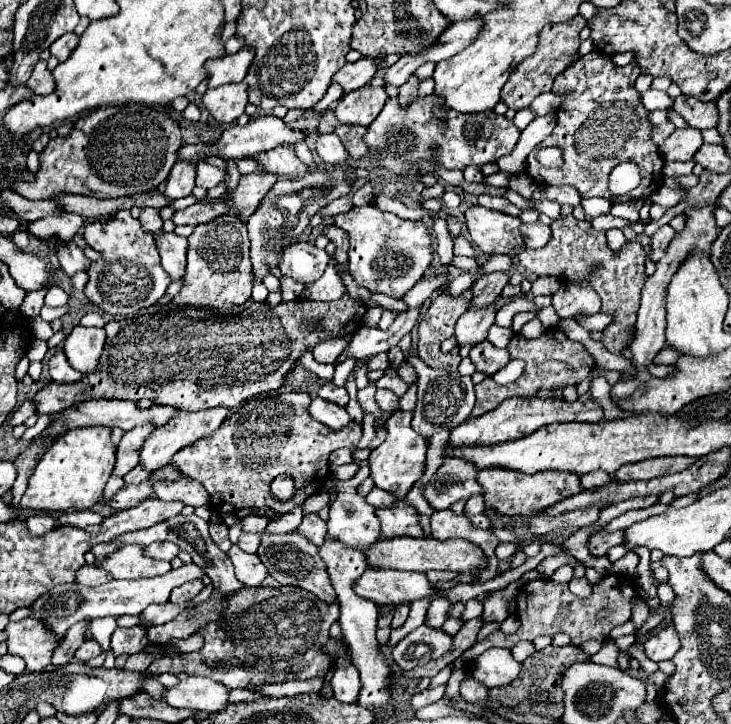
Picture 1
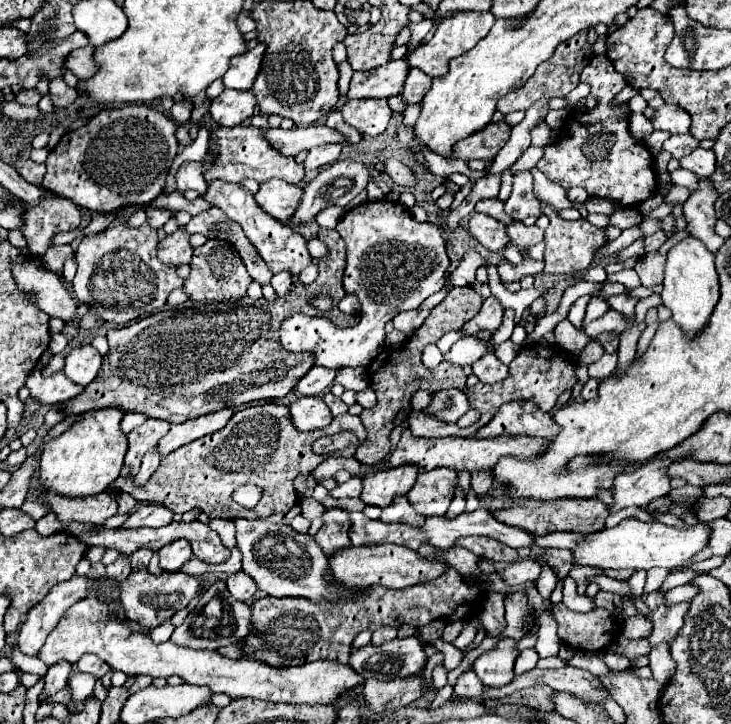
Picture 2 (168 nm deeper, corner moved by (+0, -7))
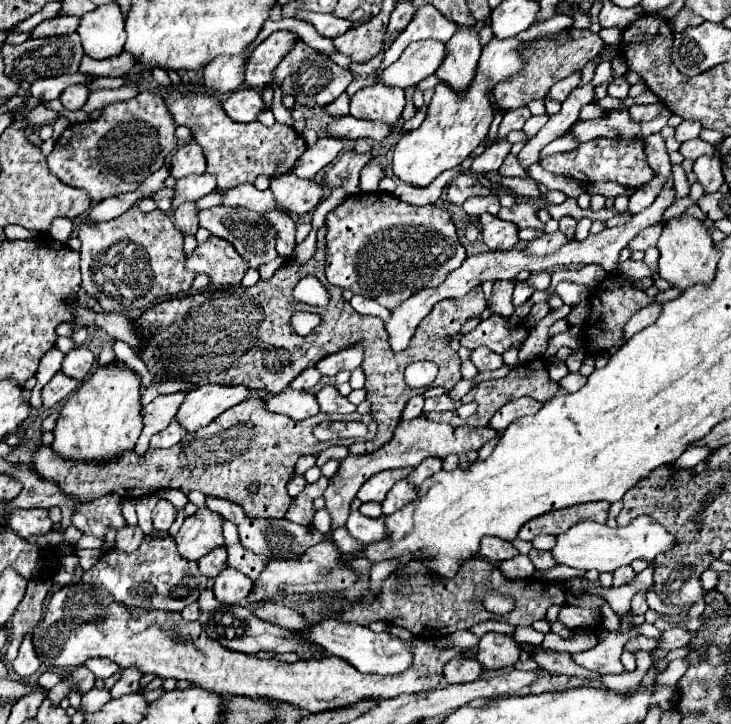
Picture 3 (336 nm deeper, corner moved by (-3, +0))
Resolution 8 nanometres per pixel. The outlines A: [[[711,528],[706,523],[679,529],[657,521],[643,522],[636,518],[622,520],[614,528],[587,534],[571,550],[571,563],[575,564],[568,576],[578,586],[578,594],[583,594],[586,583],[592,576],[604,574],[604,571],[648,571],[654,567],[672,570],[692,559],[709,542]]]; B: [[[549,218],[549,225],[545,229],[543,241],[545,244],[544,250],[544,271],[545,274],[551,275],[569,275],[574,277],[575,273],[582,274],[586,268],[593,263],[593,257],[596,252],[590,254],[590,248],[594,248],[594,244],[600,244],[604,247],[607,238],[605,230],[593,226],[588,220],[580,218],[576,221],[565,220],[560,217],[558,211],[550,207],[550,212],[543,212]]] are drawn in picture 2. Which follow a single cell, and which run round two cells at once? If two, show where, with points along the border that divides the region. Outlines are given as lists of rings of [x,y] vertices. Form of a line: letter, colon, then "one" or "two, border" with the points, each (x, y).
A: two, border (576, 566), (589, 565), (604, 570)
B: one

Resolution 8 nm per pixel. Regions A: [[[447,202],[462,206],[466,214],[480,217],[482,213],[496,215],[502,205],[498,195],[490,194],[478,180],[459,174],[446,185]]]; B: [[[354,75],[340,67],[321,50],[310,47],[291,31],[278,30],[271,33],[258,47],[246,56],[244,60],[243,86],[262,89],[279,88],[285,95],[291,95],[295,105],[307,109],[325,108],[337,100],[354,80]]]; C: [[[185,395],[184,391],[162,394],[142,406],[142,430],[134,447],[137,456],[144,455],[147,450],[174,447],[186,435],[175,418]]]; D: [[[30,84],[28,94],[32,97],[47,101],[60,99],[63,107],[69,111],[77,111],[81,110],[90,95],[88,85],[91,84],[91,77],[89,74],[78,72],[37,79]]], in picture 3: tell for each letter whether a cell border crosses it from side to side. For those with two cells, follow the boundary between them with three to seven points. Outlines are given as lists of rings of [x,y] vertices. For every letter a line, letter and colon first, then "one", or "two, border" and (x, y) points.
A: two, border (490, 194), (471, 195), (462, 205)
B: two, border (298, 38), (278, 62), (271, 72), (271, 78), (264, 86)
C: two, border (174, 418), (164, 429), (156, 432), (149, 439), (148, 446), (150, 449)
D: two, border (87, 86), (82, 83), (72, 84), (59, 98)

